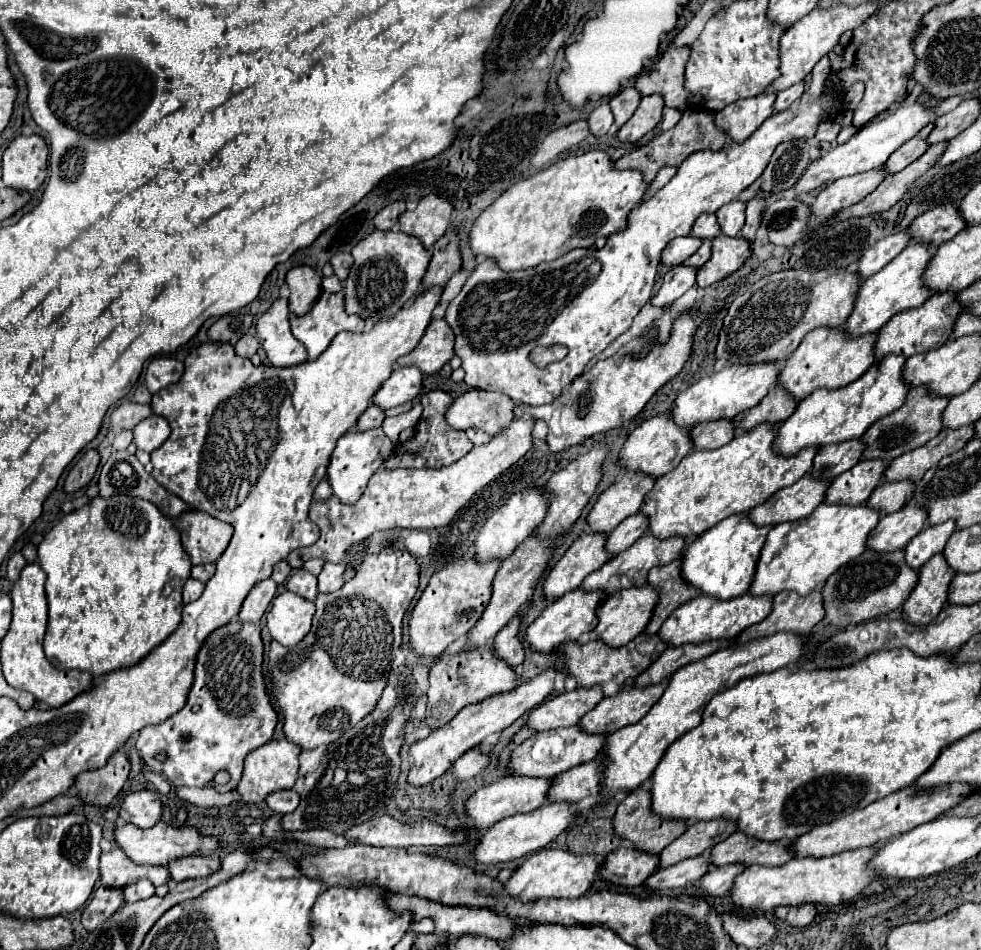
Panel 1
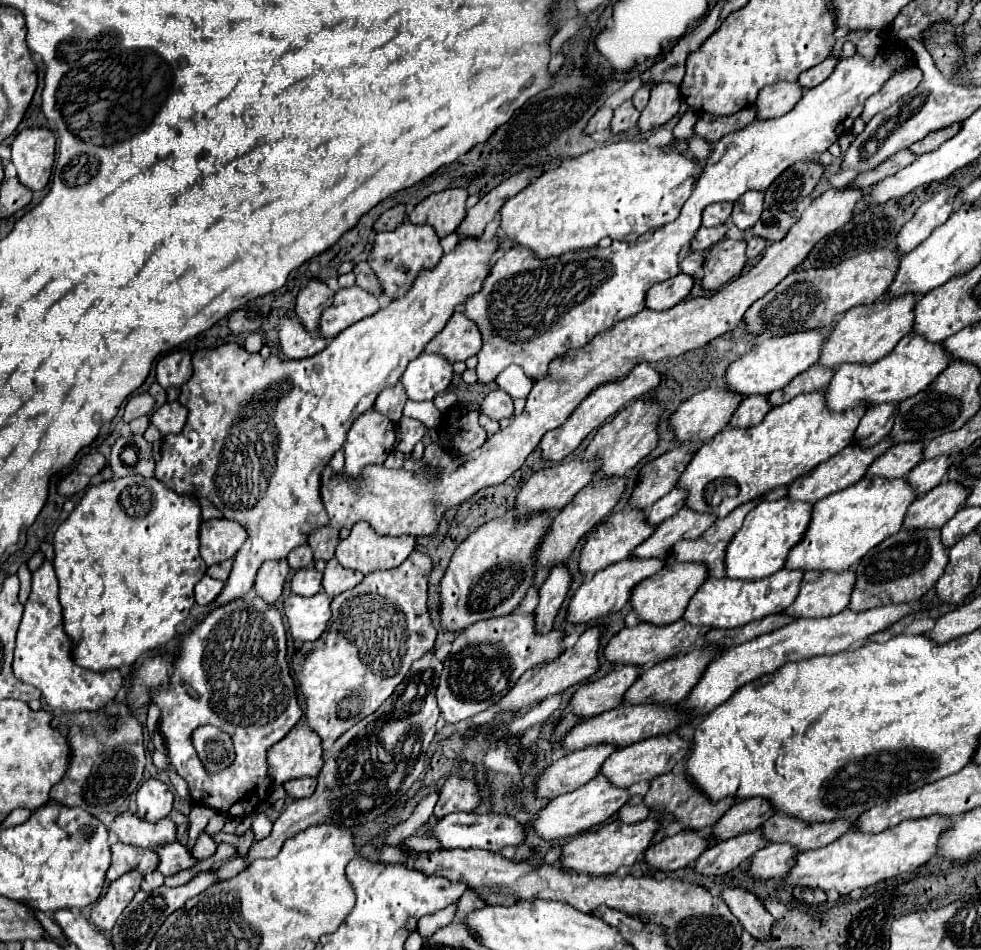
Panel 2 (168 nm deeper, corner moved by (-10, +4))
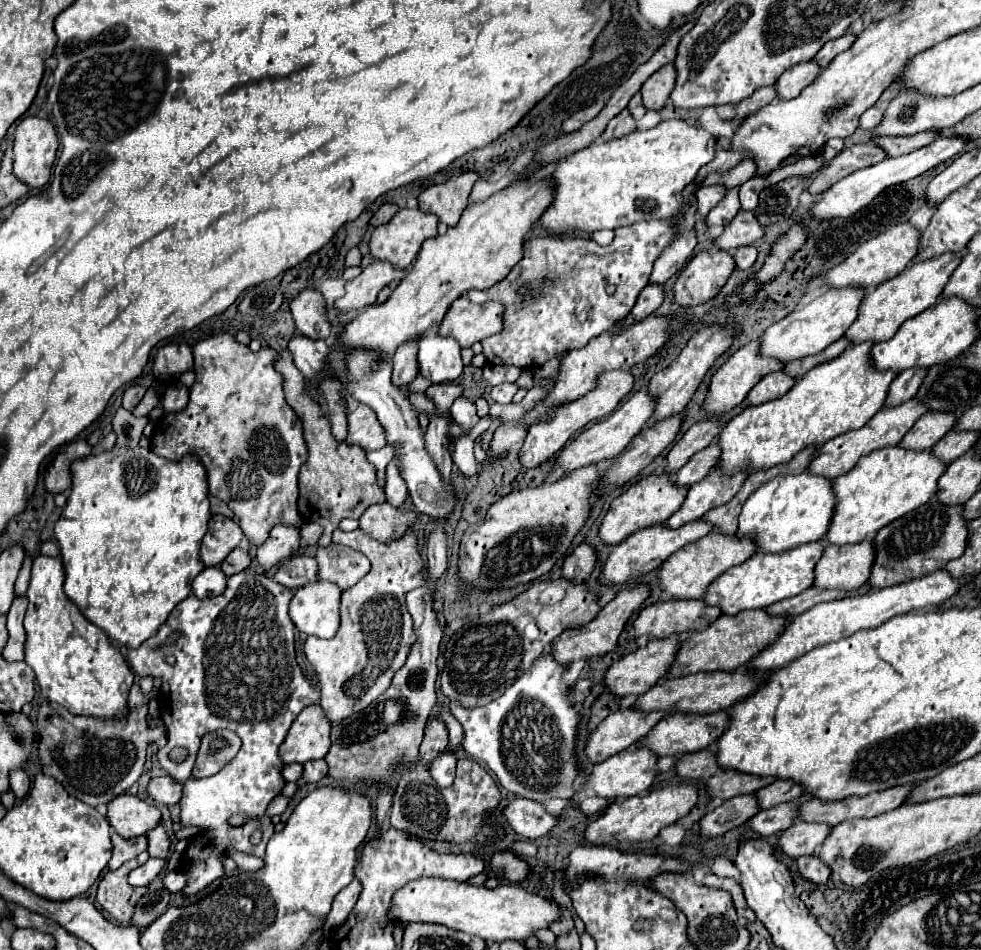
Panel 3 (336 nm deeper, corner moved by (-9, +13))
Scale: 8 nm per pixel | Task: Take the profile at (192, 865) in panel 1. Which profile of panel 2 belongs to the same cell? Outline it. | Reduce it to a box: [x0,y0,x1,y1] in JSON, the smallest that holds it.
[158,842,200,876]

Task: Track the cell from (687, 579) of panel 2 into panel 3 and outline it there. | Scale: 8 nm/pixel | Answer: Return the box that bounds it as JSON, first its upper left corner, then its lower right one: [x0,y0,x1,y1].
[659,531,755,599]

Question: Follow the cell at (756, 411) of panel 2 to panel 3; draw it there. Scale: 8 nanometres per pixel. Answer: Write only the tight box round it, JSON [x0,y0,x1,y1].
[747,371,795,405]

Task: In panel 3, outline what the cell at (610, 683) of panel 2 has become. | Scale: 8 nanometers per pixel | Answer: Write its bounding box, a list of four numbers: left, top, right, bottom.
[605,635,679,697]

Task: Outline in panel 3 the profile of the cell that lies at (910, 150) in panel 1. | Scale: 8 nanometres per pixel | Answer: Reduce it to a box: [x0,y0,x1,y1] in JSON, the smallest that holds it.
[807,145,887,197]

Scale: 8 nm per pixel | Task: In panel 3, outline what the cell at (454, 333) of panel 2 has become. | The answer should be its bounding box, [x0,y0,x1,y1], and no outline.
[439,297,505,347]

